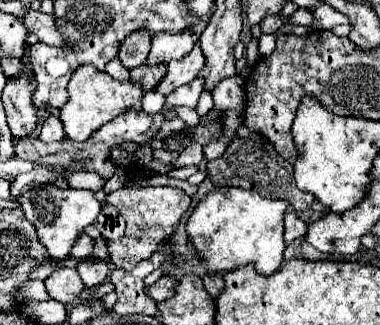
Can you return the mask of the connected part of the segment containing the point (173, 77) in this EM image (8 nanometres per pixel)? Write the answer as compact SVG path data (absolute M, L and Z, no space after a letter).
M194 47L194 51L190 51L186 57L182 57L180 61L170 61L168 63L168 73L166 77L154 87L154 91L168 95L172 93L176 87L190 83L192 79L198 77L198 73L204 67L204 55L200 51L200 47Z

